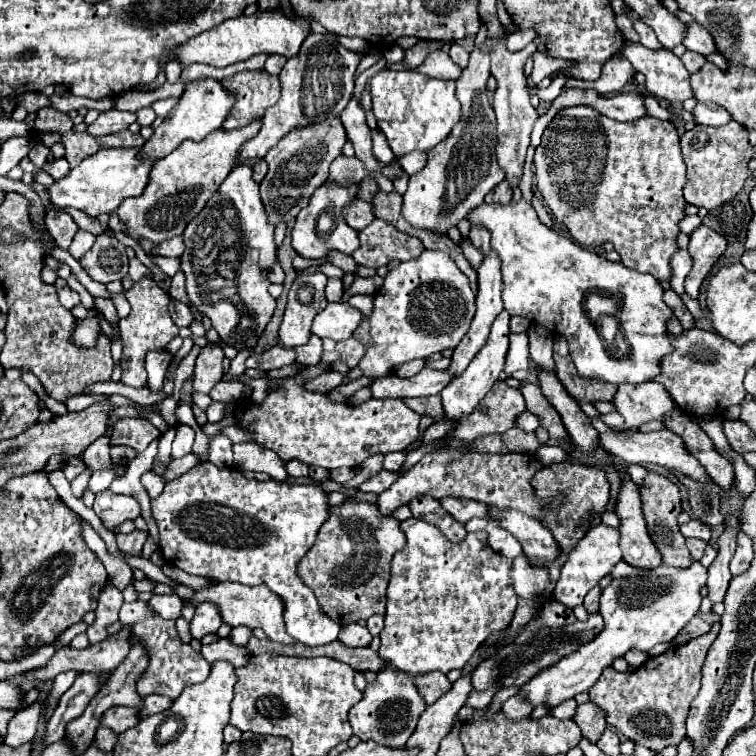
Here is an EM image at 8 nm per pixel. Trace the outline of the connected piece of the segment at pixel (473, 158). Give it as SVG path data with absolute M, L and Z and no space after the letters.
M485 39L483 47L475 47L469 59L469 65L463 69L463 73L459 75L457 83L457 95L459 95L459 103L461 103L461 111L463 111L463 119L455 125L455 131L451 131L451 135L447 139L443 139L443 143L439 143L439 147L433 147L427 153L427 165L409 177L409 189L403 195L403 217L413 225L413 227L421 227L421 229L429 229L429 231L437 231L437 233L447 233L447 229L451 225L455 225L461 217L467 217L471 209L479 207L479 203L483 203L483 197L505 179L505 171L501 171L497 157L495 157L495 143L497 143L497 135L495 135L495 111L489 103L487 93L487 77L489 77L489 49L499 43L499 39Z

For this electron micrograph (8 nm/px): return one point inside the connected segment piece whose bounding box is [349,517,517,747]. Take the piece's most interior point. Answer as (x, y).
(444, 599)

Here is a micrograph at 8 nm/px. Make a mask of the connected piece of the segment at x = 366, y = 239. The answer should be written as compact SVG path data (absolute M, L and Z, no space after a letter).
M375 219L375 223L359 231L359 239L361 247L353 253L355 263L375 269L387 265L389 261L415 259L425 249L417 237L397 231L383 219Z

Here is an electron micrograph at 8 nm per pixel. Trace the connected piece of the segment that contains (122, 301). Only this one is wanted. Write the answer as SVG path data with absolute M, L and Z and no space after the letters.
M124 293L113 294L111 299L116 308L117 314L119 315L119 318L127 317L130 314L131 306L129 305Z

